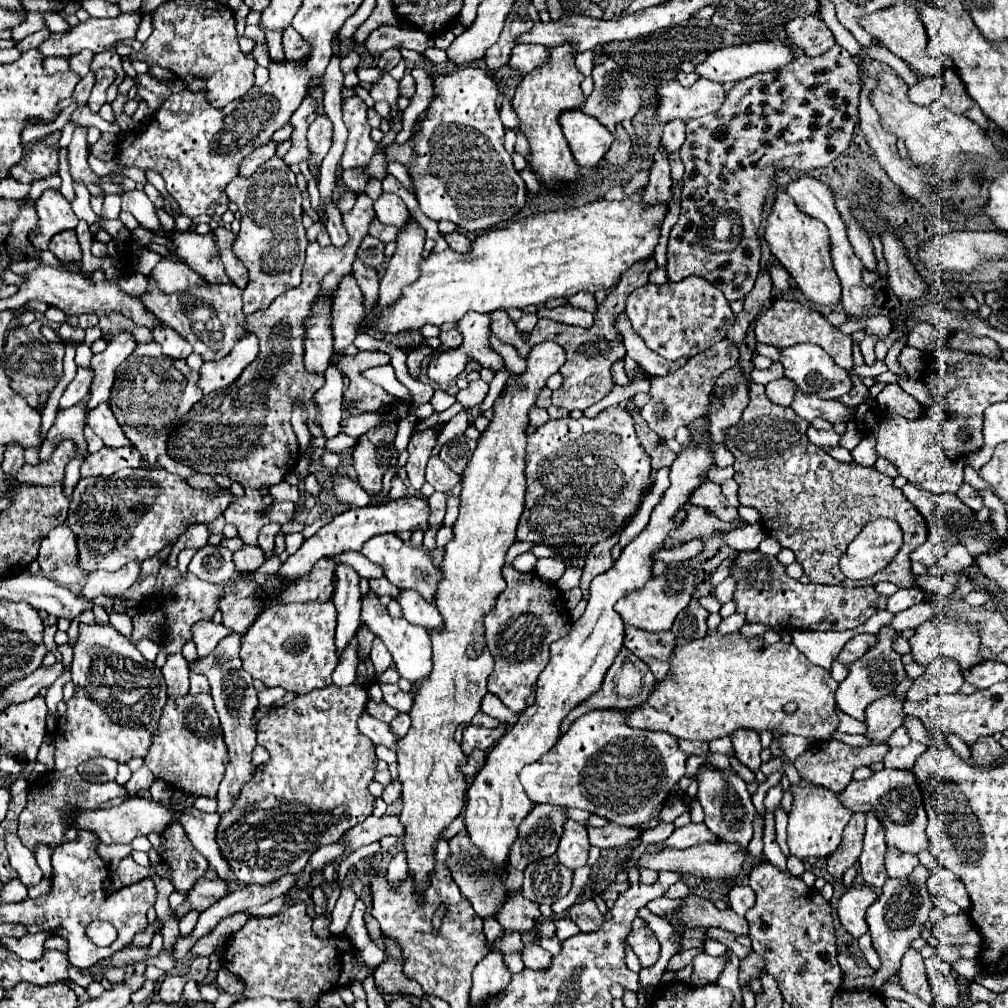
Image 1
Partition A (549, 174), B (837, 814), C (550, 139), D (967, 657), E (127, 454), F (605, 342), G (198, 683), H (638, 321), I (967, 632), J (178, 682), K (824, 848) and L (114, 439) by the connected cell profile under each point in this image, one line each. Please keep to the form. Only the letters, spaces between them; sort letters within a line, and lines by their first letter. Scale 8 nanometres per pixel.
A C
B K
D I
E
F
G
H
J
L

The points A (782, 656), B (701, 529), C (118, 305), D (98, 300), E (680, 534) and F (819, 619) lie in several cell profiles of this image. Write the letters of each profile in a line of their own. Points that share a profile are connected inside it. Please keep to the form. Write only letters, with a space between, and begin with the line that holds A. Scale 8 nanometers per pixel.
A
B E
C D
F

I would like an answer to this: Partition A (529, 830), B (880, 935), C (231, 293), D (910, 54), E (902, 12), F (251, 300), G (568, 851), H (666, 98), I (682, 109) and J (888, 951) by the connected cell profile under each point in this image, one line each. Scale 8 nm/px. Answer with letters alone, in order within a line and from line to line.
A
B J
C
D E
F
G
H I

